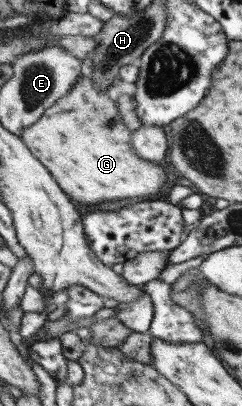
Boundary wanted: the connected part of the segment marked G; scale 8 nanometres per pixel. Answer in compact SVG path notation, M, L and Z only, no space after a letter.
M85 70L67 97L58 99L35 125L24 129L22 141L55 178L61 189L75 201L97 205L115 199L154 199L166 182L163 163L135 157L131 149L131 130L119 117L115 101L94 85Z

